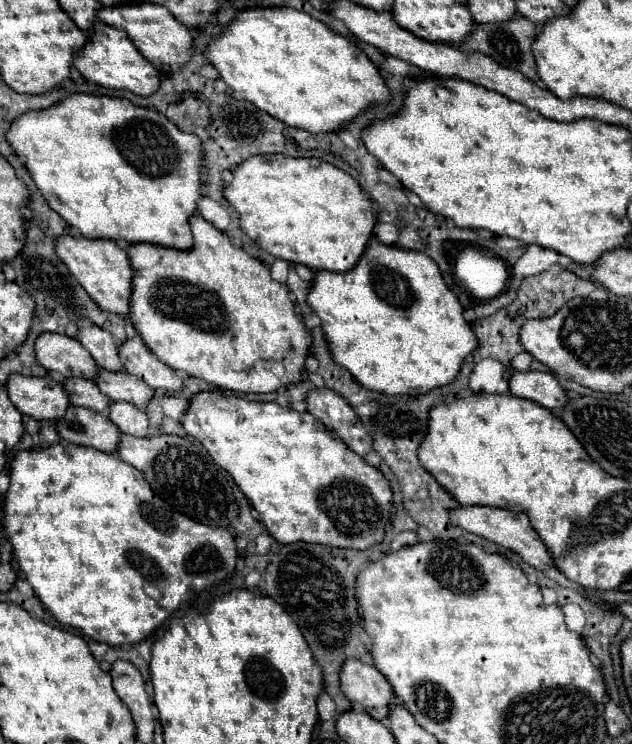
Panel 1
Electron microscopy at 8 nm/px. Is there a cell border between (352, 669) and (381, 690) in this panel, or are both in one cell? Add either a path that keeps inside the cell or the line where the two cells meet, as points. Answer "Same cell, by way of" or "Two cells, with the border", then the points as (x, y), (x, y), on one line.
Same cell, by way of (366, 688), (382, 697)

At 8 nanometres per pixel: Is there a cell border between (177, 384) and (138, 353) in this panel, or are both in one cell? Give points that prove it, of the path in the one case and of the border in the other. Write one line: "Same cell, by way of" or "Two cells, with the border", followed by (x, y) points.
Same cell, by way of (160, 367)

